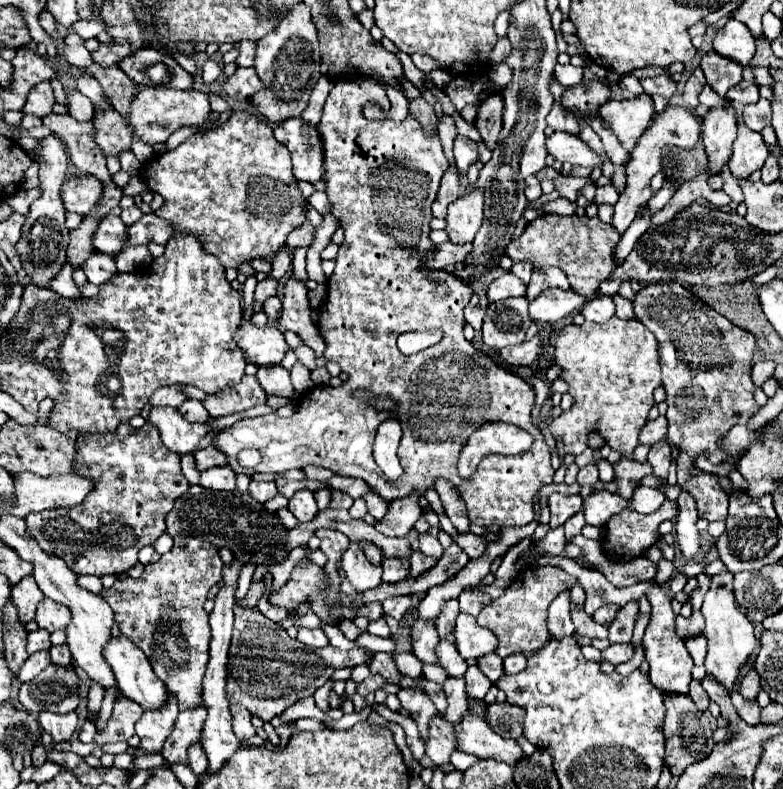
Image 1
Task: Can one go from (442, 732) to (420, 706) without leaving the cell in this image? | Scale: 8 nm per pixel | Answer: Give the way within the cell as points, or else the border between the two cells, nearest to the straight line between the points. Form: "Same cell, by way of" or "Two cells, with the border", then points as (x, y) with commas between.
Two cells, with the border (426, 743), (427, 737), (429, 737), (430, 722), (434, 720), (434, 718), (438, 716), (439, 713)

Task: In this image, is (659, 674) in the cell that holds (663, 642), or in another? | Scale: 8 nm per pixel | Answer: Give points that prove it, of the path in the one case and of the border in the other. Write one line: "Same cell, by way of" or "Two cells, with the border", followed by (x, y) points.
Same cell, by way of (667, 659)

